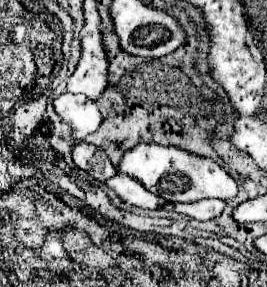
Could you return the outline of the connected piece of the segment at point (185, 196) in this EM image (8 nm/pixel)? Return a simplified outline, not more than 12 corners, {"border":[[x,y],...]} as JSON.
{"border":[[138,144],[116,170],[166,202],[232,200],[214,160]]}

